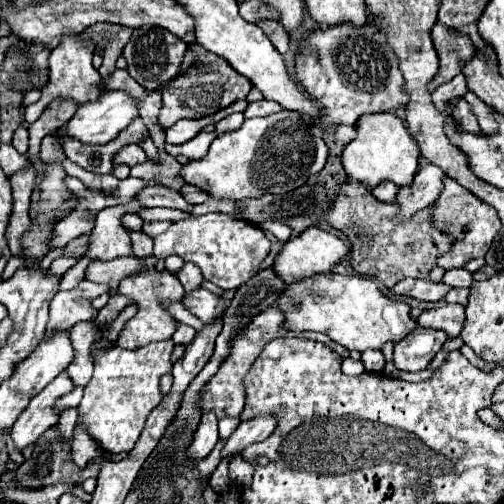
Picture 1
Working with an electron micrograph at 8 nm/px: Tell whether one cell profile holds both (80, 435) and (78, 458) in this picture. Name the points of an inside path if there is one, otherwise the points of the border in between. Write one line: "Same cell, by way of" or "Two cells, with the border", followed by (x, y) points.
Same cell, by way of (82, 447)

